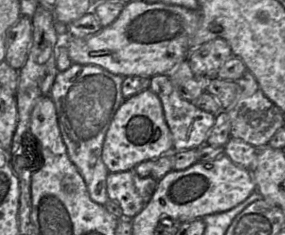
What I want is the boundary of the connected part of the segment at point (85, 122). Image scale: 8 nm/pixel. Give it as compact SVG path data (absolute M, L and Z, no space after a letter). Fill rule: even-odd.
M73 63L67 70L57 73L49 94L69 158L83 177L90 198L100 205L109 200L106 183L109 170L102 161L102 146L113 117L125 100L123 80L124 77L100 66Z

